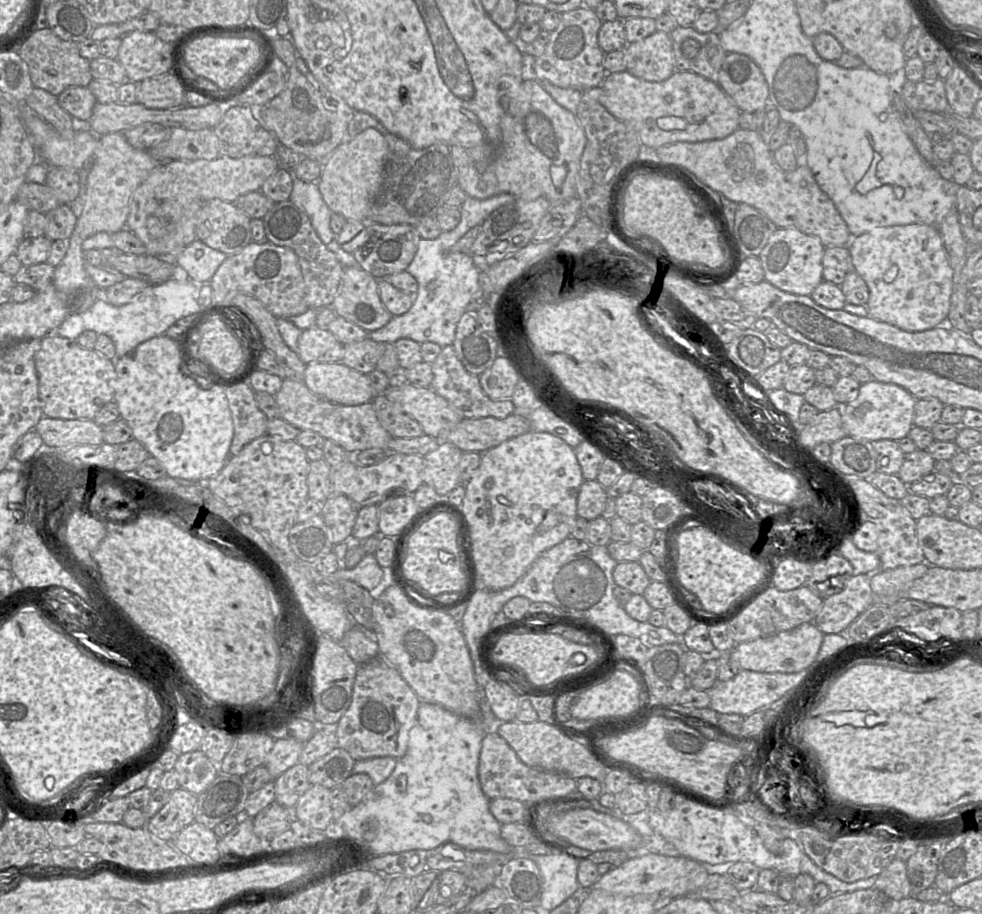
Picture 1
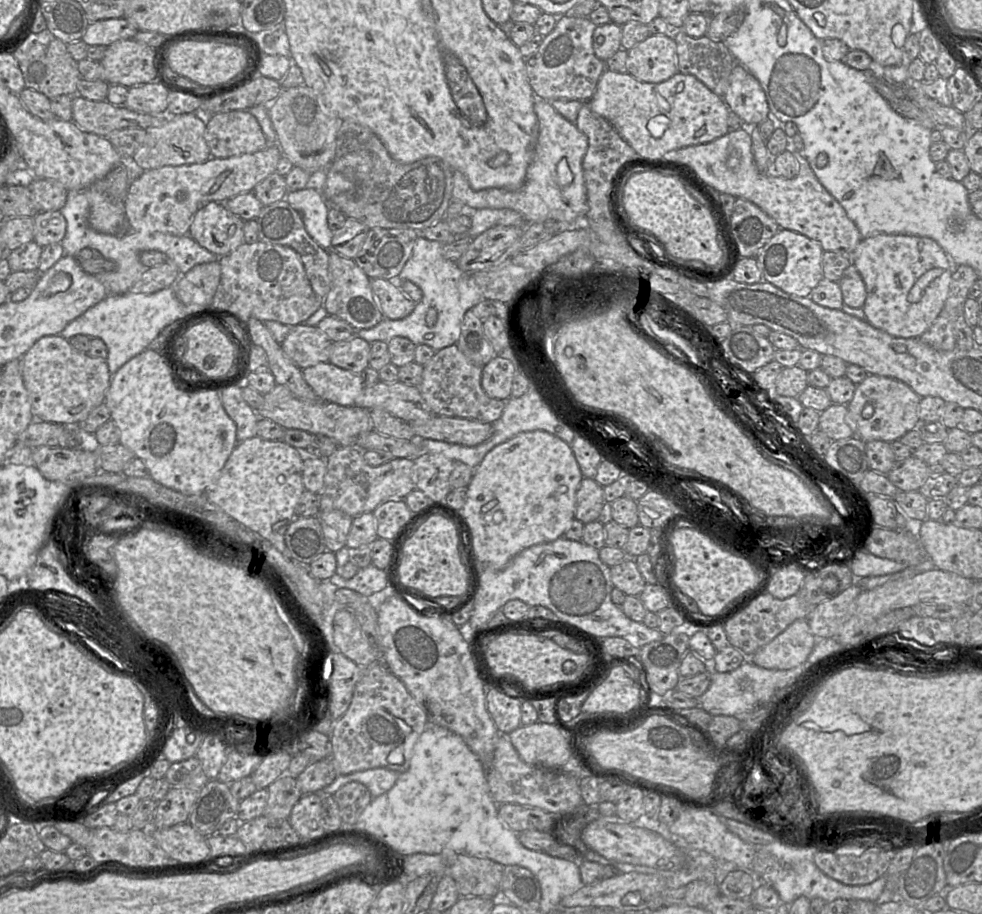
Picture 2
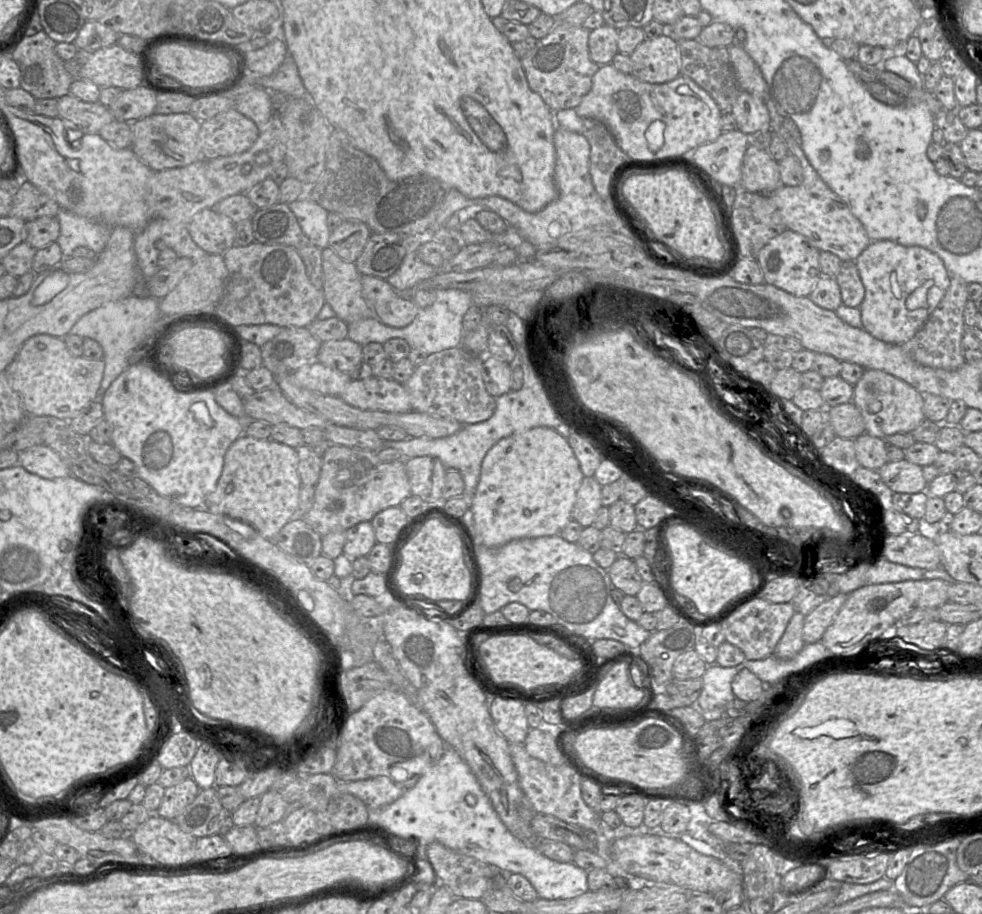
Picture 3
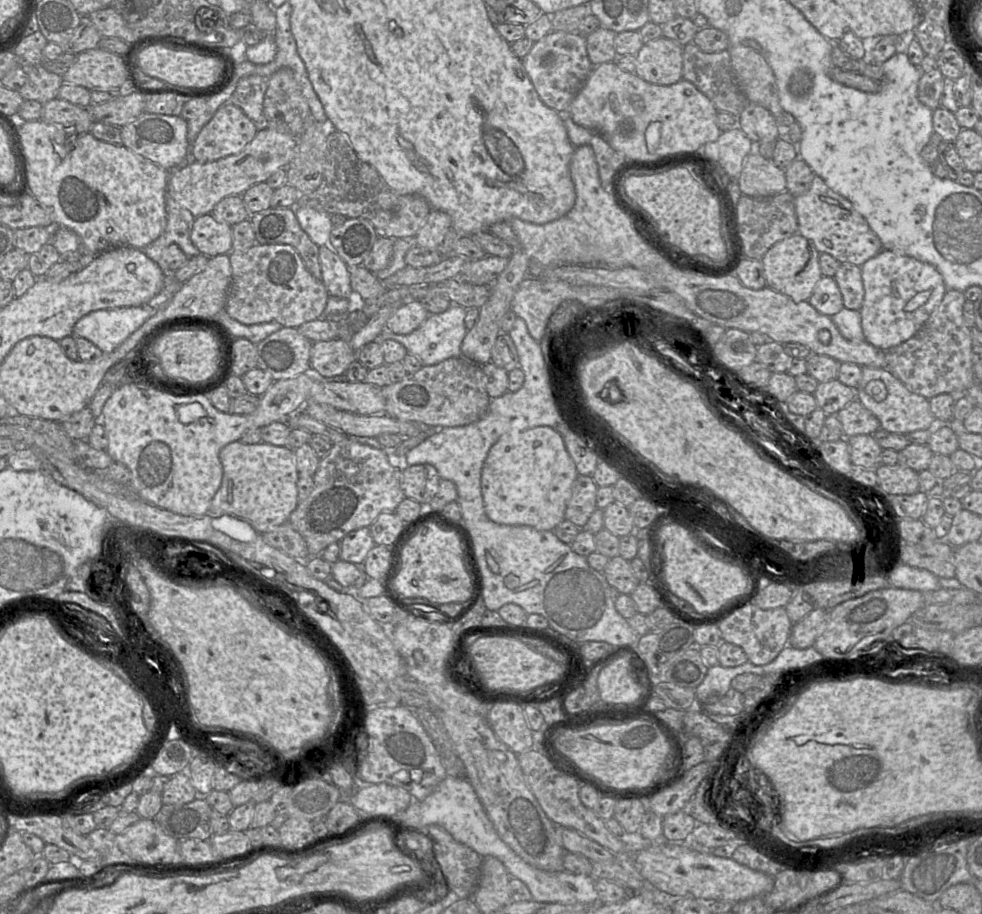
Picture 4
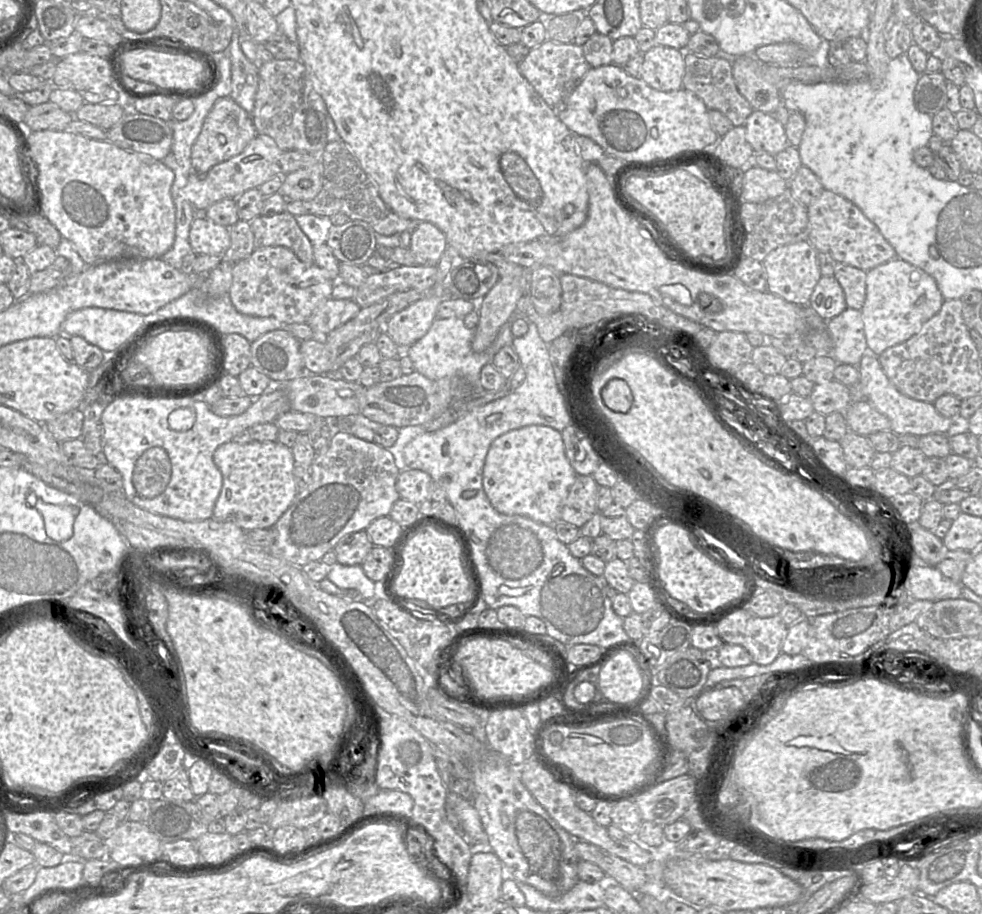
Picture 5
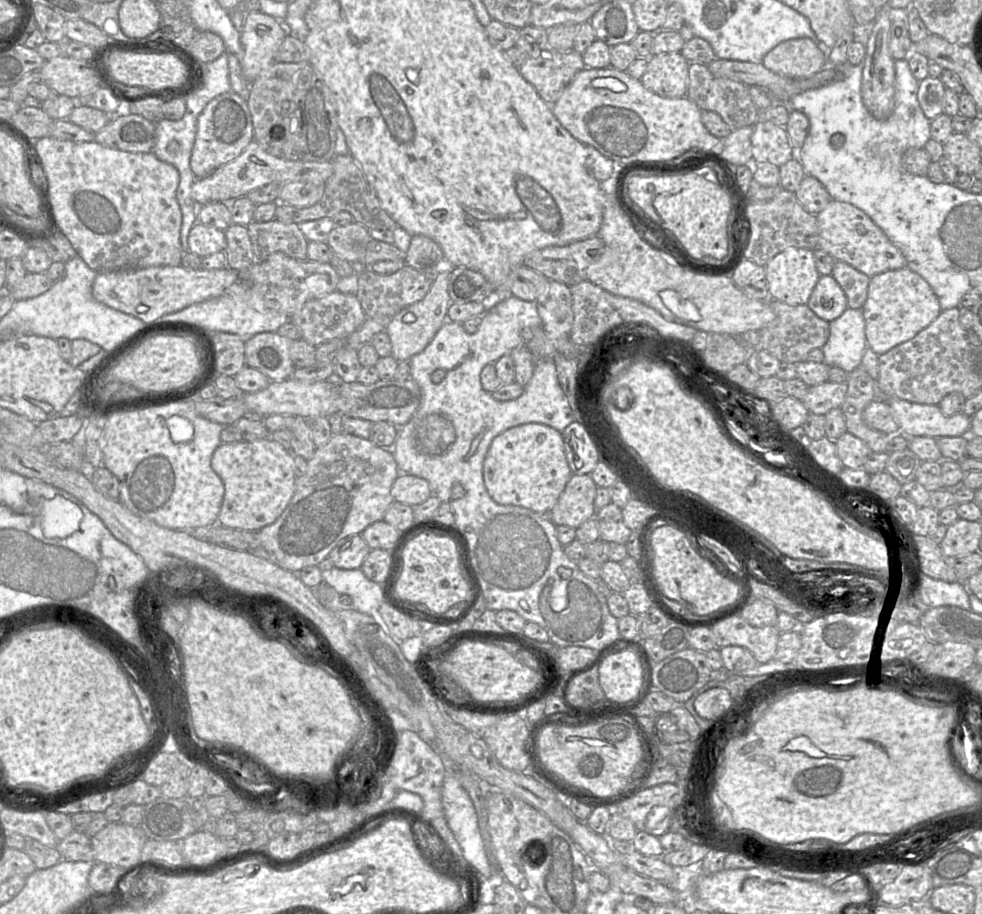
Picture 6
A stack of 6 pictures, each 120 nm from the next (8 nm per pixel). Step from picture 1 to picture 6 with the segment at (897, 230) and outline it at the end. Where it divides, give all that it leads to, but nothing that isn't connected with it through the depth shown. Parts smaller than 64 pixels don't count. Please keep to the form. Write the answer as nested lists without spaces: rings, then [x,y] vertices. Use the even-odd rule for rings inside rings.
[[[907,267],[889,270],[870,277],[868,295],[862,307],[867,346],[882,355],[893,347],[914,338],[941,312],[930,285]]]

